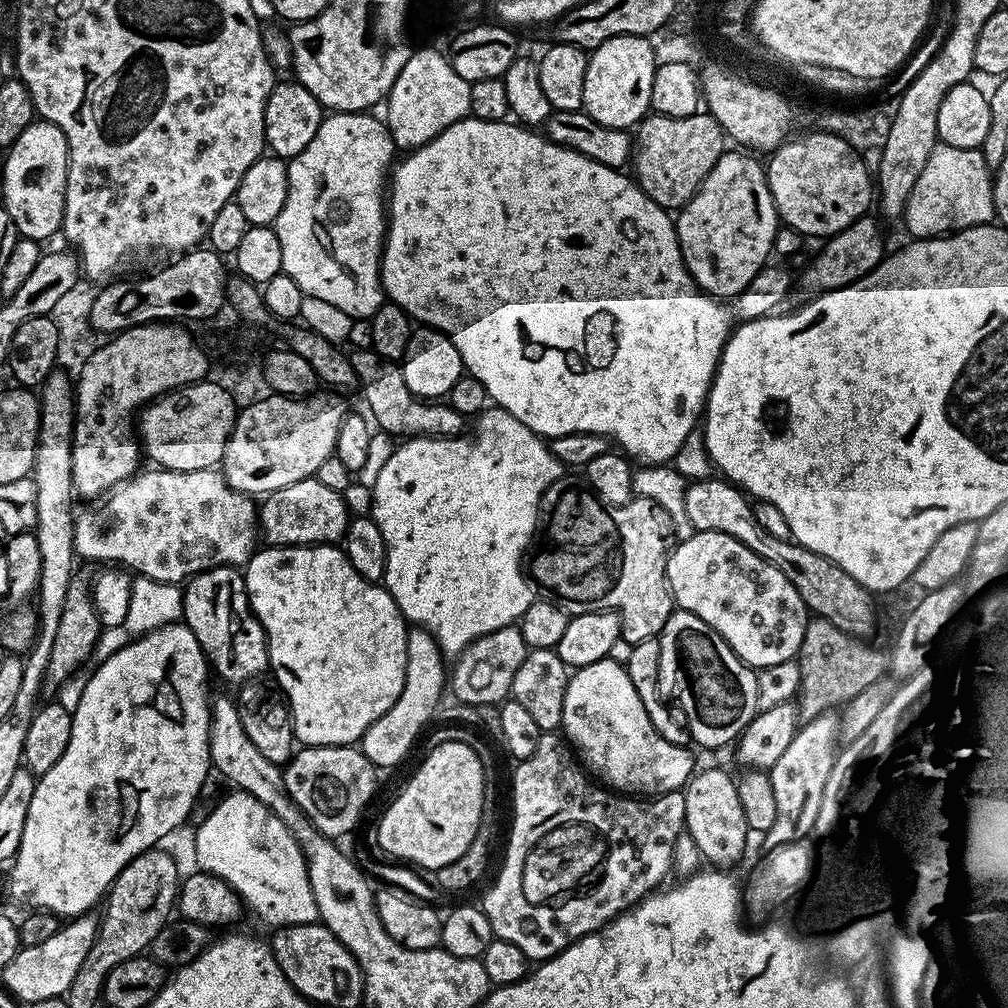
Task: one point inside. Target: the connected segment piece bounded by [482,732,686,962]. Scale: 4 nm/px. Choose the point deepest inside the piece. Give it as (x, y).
(577, 857)

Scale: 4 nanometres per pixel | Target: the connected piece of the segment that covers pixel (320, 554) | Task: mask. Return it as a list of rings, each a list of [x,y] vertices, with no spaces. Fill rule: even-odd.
[[[309,544],[307,546],[264,546],[253,552],[243,569],[245,589],[248,592],[249,606],[253,614],[264,627],[268,639],[268,662],[271,675],[280,684],[280,690],[286,697],[292,718],[292,730],[295,739],[304,746],[328,748],[332,744],[352,746],[360,740],[367,728],[382,714],[386,714],[398,696],[402,694],[403,682],[407,674],[407,638],[410,631],[403,614],[398,610],[394,598],[388,589],[379,583],[372,583],[358,574],[350,564],[347,554],[339,547],[330,544]]]

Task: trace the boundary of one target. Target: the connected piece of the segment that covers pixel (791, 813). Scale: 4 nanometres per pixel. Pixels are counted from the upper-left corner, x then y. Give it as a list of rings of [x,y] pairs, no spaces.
[[[830,712],[820,714],[812,720],[805,721],[796,731],[795,738],[787,746],[786,750],[782,752],[782,756],[778,758],[776,763],[772,764],[768,770],[769,778],[771,780],[771,790],[774,794],[774,804],[776,812],[776,826],[774,829],[775,835],[780,835],[780,838],[799,839],[808,834],[816,820],[817,803],[815,798],[819,795],[821,787],[825,784],[825,778],[832,769],[833,762],[836,757],[836,724],[837,717]]]

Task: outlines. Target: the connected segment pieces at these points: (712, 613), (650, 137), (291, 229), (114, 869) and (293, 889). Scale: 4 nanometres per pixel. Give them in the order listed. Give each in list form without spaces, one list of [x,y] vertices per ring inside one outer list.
[[[693,531],[691,535],[669,551],[666,562],[666,578],[675,607],[702,618],[702,622],[710,625],[732,647],[740,661],[753,670],[777,666],[780,662],[793,659],[802,646],[810,609],[802,602],[802,594],[794,590],[790,578],[786,578],[786,574],[770,562],[758,558],[754,550],[730,538],[730,534]]]
[[[697,110],[693,116],[686,118],[649,114],[635,129],[630,168],[633,168],[631,171],[641,190],[651,200],[658,202],[658,206],[679,210],[700,189],[700,183],[706,174],[710,174],[714,162],[718,162],[725,150],[724,131],[707,111]]]
[[[332,112],[325,115],[324,121],[318,126],[318,134],[314,134],[314,142],[302,150],[302,154],[291,157],[288,165],[288,193],[286,206],[282,206],[282,214],[278,214],[274,225],[278,234],[278,242],[282,242],[282,270],[304,291],[305,296],[322,298],[322,302],[330,302],[338,306],[338,310],[350,314],[353,318],[371,318],[385,303],[384,287],[380,284],[380,256],[384,252],[386,239],[386,181],[390,176],[390,169],[397,159],[398,149],[388,133],[387,123],[383,119],[375,120],[368,112]]]
[[[184,622],[167,624],[156,628],[144,636],[137,636],[132,643],[122,650],[103,657],[99,661],[96,673],[85,679],[82,698],[76,708],[71,709],[72,729],[70,742],[66,746],[66,754],[46,770],[46,774],[36,781],[34,798],[30,798],[30,811],[26,813],[26,826],[22,826],[20,848],[11,861],[12,868],[12,896],[30,905],[33,909],[50,912],[57,918],[75,918],[93,911],[96,903],[101,903],[102,897],[108,892],[116,876],[136,856],[148,849],[155,849],[188,815],[204,788],[210,773],[208,758],[208,731],[210,730],[210,695],[208,696],[208,674],[210,665],[200,649],[198,639]]]
[[[239,790],[229,791],[229,796],[225,798],[221,804],[216,804],[212,808],[212,813],[201,822],[196,828],[196,865],[195,867],[202,872],[209,872],[210,875],[216,875],[218,878],[225,880],[241,900],[260,920],[265,920],[271,926],[295,926],[297,924],[315,924],[318,920],[318,906],[314,902],[314,890],[310,886],[310,878],[308,877],[308,864],[304,860],[304,852],[300,848],[300,843],[294,838],[294,834],[290,834],[288,827],[274,815],[262,802],[258,802],[258,798],[254,798],[249,792],[241,792]]]

